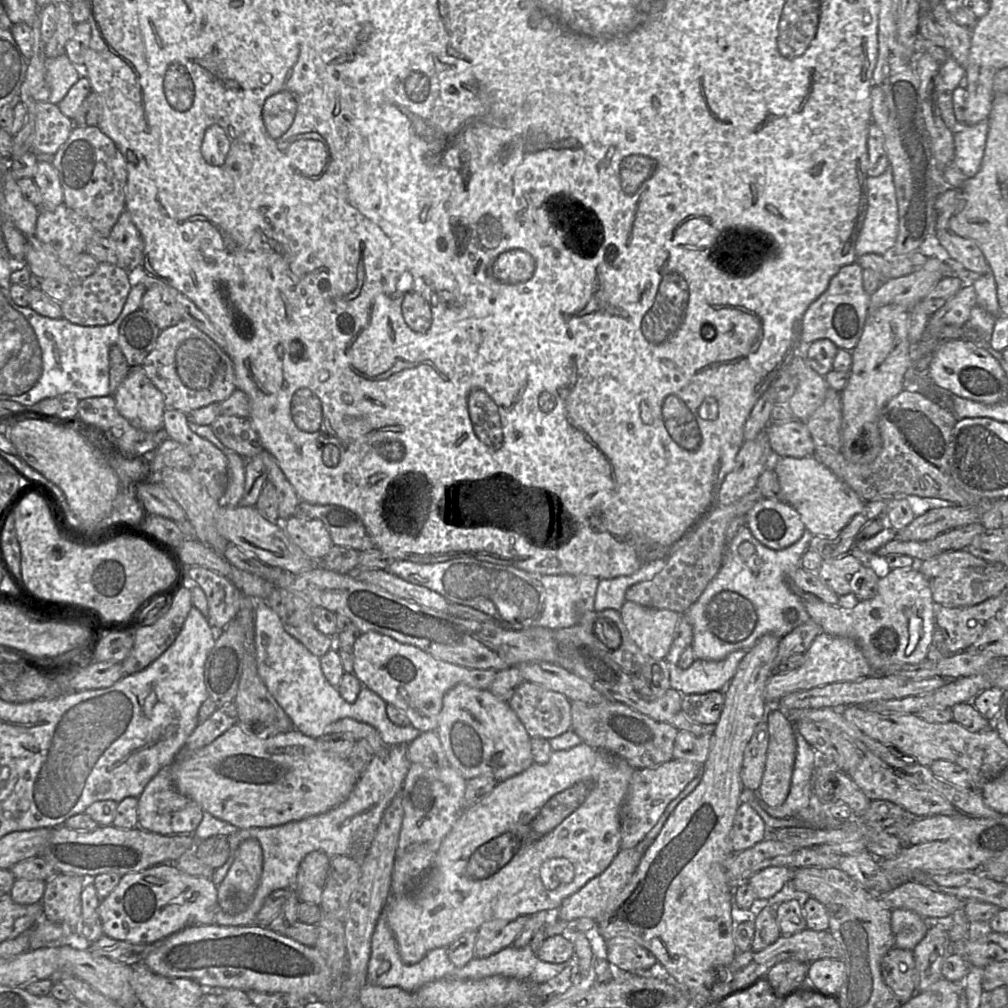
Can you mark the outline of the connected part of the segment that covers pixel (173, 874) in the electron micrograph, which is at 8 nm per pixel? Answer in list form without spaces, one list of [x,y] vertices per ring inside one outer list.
[[[163,863],[121,876],[118,885],[98,906],[103,936],[132,944],[155,943],[187,926],[212,924],[219,910],[217,885],[203,876],[185,875],[173,863]]]

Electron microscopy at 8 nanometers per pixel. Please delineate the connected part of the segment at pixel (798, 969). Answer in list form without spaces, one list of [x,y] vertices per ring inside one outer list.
[[[787,960],[775,964],[766,974],[774,992],[787,996],[798,992],[808,978],[808,964],[798,960]]]

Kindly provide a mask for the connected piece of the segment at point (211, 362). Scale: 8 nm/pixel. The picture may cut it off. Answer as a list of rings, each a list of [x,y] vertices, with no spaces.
[[[187,320],[160,332],[142,367],[163,394],[166,410],[179,410],[187,415],[212,403],[221,403],[237,389],[233,363],[227,353]]]

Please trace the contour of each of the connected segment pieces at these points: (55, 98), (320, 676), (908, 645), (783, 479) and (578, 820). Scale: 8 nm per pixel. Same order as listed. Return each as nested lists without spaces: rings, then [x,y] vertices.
[[[66,53],[54,58],[46,58],[44,67],[45,80],[51,90],[48,102],[58,105],[77,82],[82,70],[69,60]]]
[[[265,599],[256,600],[254,642],[261,680],[289,716],[295,729],[301,733],[317,739],[325,733],[328,725],[343,718],[352,718],[373,726],[388,746],[408,745],[422,733],[412,725],[400,727],[392,723],[386,713],[387,703],[366,686],[362,686],[354,703],[345,701],[337,687],[325,678],[320,658],[284,629],[280,617],[267,605]]]
[[[913,567],[912,569],[891,570],[879,580],[875,597],[858,602],[854,607],[845,608],[822,602],[804,601],[810,619],[821,627],[823,633],[854,640],[874,669],[895,664],[918,664],[927,658],[936,629],[934,604],[927,578],[917,568]]]
[[[815,456],[775,457],[770,466],[777,474],[784,502],[799,513],[805,528],[814,536],[836,537],[865,506],[859,495]]]
[[[582,742],[567,750],[553,751],[547,763],[538,764],[534,762],[524,772],[498,783],[479,802],[465,809],[435,852],[432,868],[427,875],[409,893],[401,896],[390,896],[386,904],[387,923],[397,942],[402,961],[408,965],[416,964],[429,951],[435,948],[447,948],[461,934],[470,930],[478,931],[483,923],[491,920],[510,920],[523,915],[533,915],[540,911],[555,912],[558,910],[564,900],[607,869],[619,853],[621,849],[619,812],[627,796],[629,784],[635,770],[622,757],[602,749],[593,748]]]

